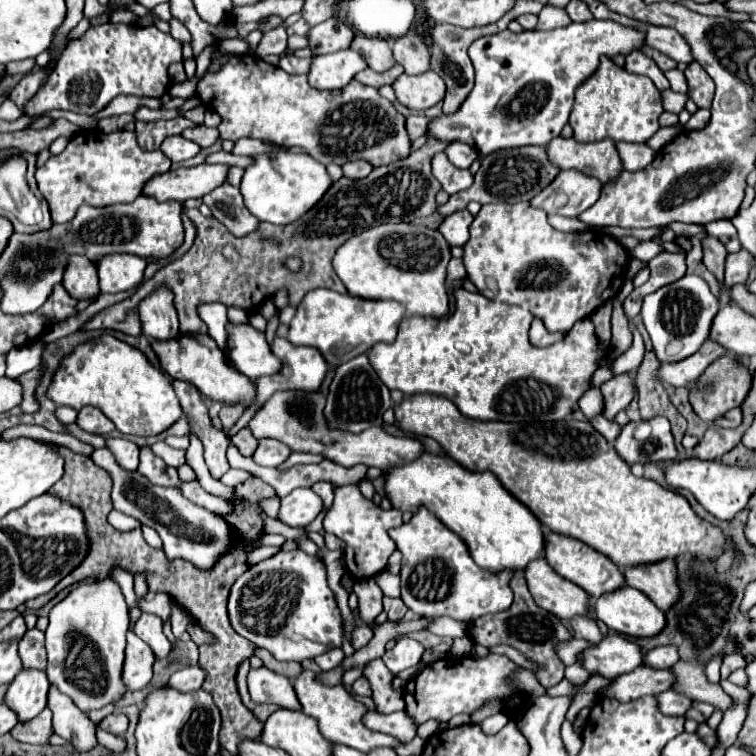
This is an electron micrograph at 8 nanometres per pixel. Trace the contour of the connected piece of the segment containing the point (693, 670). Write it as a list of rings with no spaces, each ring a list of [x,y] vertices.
[[[696,660],[692,662],[678,662],[670,668],[674,672],[674,692],[684,694],[686,698],[690,698],[692,702],[700,700],[700,702],[708,702],[712,704],[716,710],[726,712],[728,708],[734,706],[734,700],[720,688],[720,684],[710,684],[704,676],[704,666]]]

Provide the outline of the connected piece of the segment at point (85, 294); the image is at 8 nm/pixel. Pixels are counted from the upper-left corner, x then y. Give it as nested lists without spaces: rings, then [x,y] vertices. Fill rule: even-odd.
[[[72,256],[66,266],[62,286],[76,300],[96,300],[100,296],[96,264],[86,260],[86,256]]]

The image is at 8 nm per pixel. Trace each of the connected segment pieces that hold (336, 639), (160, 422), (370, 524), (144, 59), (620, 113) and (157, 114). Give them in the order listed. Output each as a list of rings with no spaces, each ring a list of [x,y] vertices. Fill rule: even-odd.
[[[280,550],[272,558],[250,566],[230,588],[228,616],[232,628],[252,644],[266,648],[276,660],[308,660],[334,646],[342,646],[342,616],[326,582],[326,566],[304,550]]]
[[[102,334],[96,340],[78,344],[72,354],[64,356],[46,396],[56,406],[70,406],[74,410],[96,406],[122,434],[156,436],[182,416],[182,406],[166,374],[154,368],[138,348],[112,334]]]
[[[358,484],[348,486],[336,486],[334,488],[334,504],[326,512],[324,518],[324,530],[330,534],[336,534],[340,540],[344,540],[344,562],[352,576],[356,578],[370,578],[386,568],[386,560],[390,552],[396,550],[394,540],[388,536],[388,530],[402,524],[402,512],[398,508],[382,510],[372,500],[366,500],[358,488]]]
[[[108,22],[88,28],[80,38],[68,42],[46,86],[42,86],[26,104],[26,114],[44,114],[54,108],[78,114],[96,114],[118,94],[160,98],[170,86],[168,66],[180,60],[180,40],[156,26]]]
[[[612,58],[600,60],[598,70],[576,88],[576,98],[568,124],[574,130],[574,140],[594,142],[610,138],[614,142],[646,142],[660,126],[658,116],[664,112],[660,90],[650,78],[634,76],[616,66]]]
[[[146,106],[138,108],[134,112],[134,120],[136,122],[154,122],[154,120],[160,120],[160,118],[176,118],[178,116],[178,110],[166,110],[166,108],[158,108],[158,110],[148,110]]]

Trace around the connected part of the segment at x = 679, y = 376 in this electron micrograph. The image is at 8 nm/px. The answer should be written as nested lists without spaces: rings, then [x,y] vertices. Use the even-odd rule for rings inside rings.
[[[706,340],[702,348],[688,356],[686,360],[678,360],[674,364],[660,364],[656,370],[656,376],[662,384],[670,386],[686,386],[702,376],[702,372],[724,354],[724,348],[720,344],[714,344],[712,340]]]

